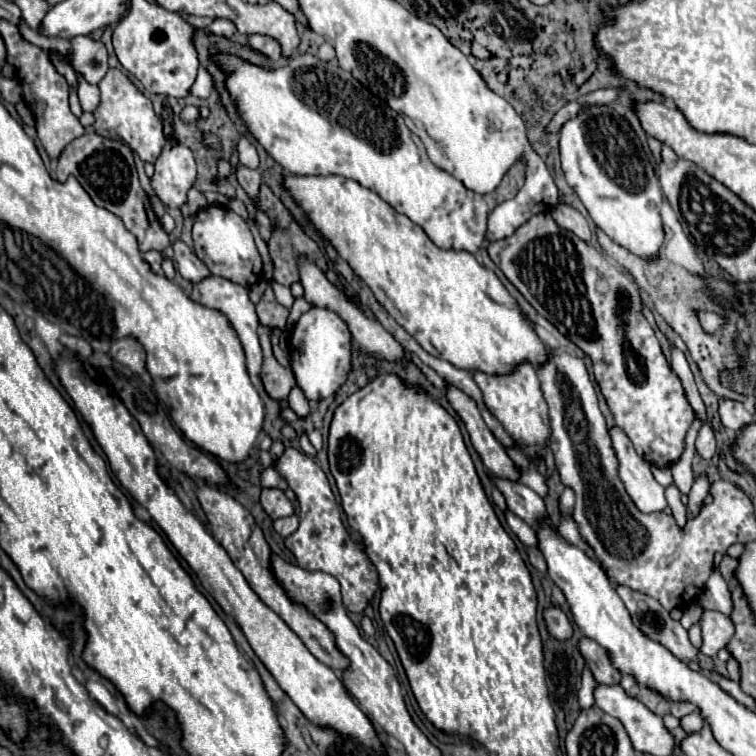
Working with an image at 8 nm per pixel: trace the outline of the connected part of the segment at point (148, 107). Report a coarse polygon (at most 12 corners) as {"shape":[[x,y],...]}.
{"shape":[[121,69],[99,83],[93,131],[155,163],[165,135]]}

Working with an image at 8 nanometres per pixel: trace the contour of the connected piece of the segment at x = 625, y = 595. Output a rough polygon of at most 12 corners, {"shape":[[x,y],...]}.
{"shape":[[615,587],[633,625],[681,661],[697,661],[687,631],[657,599]]}

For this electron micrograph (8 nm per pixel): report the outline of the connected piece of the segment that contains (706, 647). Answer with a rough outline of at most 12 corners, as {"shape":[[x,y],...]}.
{"shape":[[703,611],[701,653],[715,657],[735,633],[719,611]]}

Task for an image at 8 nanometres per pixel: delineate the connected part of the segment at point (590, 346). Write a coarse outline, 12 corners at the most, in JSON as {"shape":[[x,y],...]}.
{"shape":[[549,213],[487,253],[591,357],[637,453],[695,417],[637,285]]}

